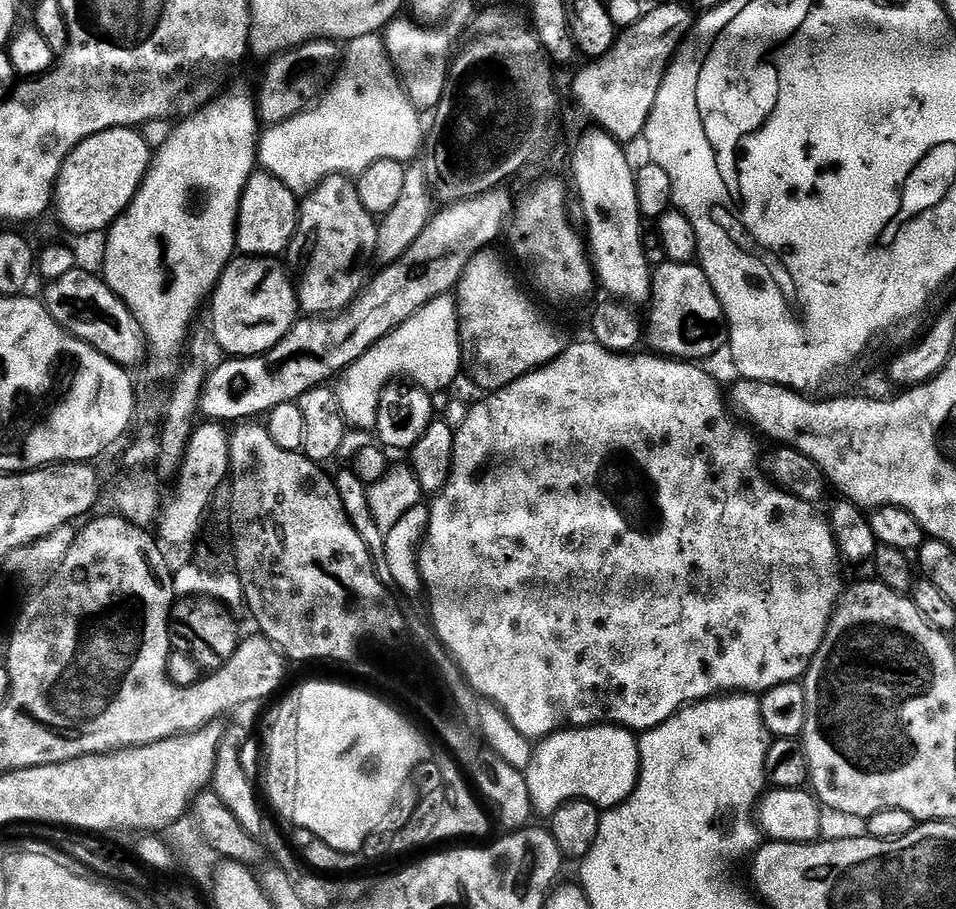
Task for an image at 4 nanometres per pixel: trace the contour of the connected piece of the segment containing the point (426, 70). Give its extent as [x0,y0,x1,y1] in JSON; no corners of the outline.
[382,18,452,114]

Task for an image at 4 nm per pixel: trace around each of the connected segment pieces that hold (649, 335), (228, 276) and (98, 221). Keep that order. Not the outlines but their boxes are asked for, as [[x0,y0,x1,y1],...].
[[646,262,726,362],[210,254,296,358],[56,127,154,233]]

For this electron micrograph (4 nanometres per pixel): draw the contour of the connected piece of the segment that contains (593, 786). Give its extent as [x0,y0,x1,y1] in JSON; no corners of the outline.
[522,723,640,814]

